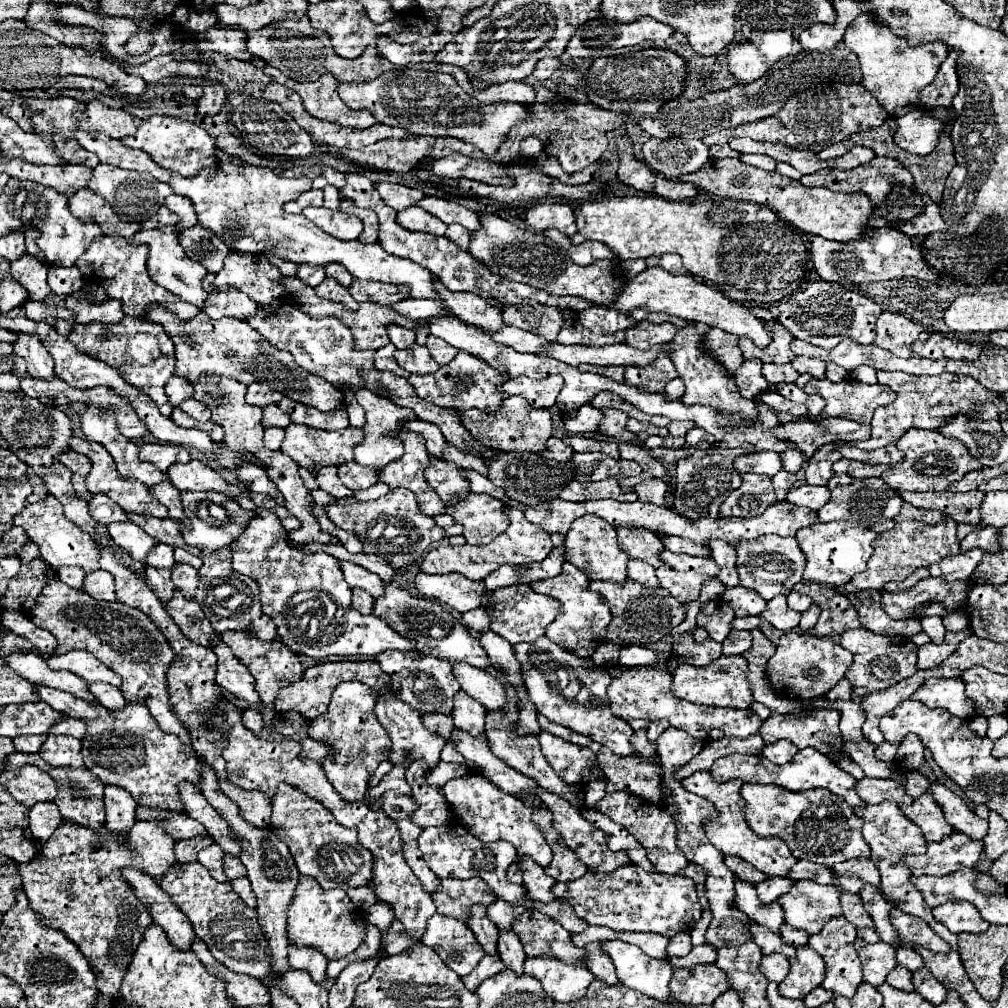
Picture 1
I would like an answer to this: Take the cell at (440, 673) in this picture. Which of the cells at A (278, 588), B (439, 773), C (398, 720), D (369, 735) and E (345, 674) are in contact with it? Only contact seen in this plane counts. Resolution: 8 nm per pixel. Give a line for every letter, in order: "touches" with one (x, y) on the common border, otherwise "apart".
A: touches (394, 649)
B: apart
C: touches (404, 701)
D: apart
E: touches (385, 671)

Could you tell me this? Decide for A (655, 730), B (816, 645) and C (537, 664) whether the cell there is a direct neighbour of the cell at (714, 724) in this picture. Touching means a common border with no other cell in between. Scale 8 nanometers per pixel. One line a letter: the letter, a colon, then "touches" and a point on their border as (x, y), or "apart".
A: touches (660, 719)
B: apart
C: touches (609, 704)

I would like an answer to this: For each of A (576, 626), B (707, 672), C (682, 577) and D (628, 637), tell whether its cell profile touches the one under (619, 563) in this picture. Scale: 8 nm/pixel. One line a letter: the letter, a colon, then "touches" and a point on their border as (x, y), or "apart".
A: touches (579, 569)
B: apart
C: apart
D: touches (608, 580)

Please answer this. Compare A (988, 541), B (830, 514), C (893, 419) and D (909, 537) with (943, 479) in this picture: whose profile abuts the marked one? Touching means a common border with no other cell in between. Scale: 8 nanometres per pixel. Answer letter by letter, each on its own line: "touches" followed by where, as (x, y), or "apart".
A: apart
B: touches (887, 484)
C: touches (916, 428)
D: apart

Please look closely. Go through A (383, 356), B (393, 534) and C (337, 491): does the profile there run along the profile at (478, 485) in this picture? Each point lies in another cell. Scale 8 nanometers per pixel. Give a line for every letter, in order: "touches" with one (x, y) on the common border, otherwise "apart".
A: apart
B: apart
C: apart

